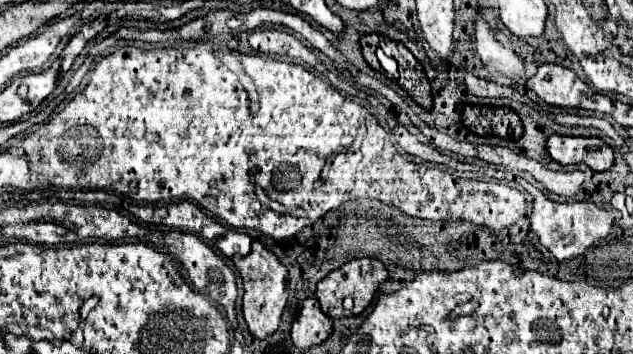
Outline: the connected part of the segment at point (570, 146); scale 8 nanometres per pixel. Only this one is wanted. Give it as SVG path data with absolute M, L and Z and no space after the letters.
M552 134L546 140L548 154L560 164L588 164L592 170L608 170L614 162L614 152L602 138L596 136L560 136Z

